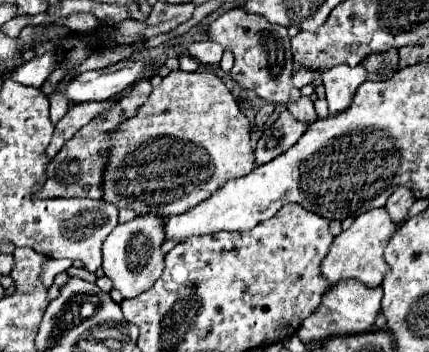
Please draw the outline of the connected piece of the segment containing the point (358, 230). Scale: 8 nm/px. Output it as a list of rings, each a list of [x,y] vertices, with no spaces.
[[[374,208],[374,210],[360,214],[348,230],[340,232],[334,238],[334,242],[328,250],[328,256],[322,260],[320,272],[328,280],[328,286],[334,286],[336,282],[340,282],[344,278],[354,278],[368,286],[380,286],[380,280],[388,268],[384,264],[382,254],[394,232],[396,232],[396,226],[384,208]]]

